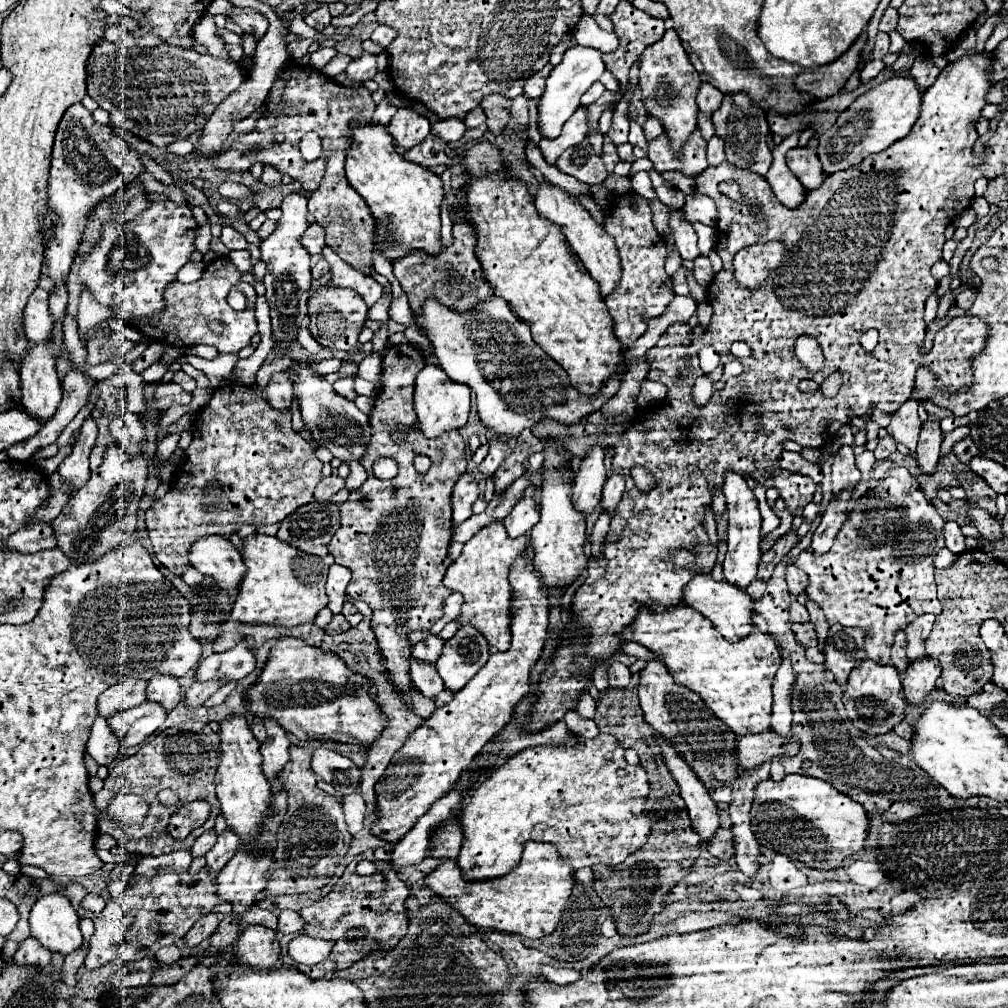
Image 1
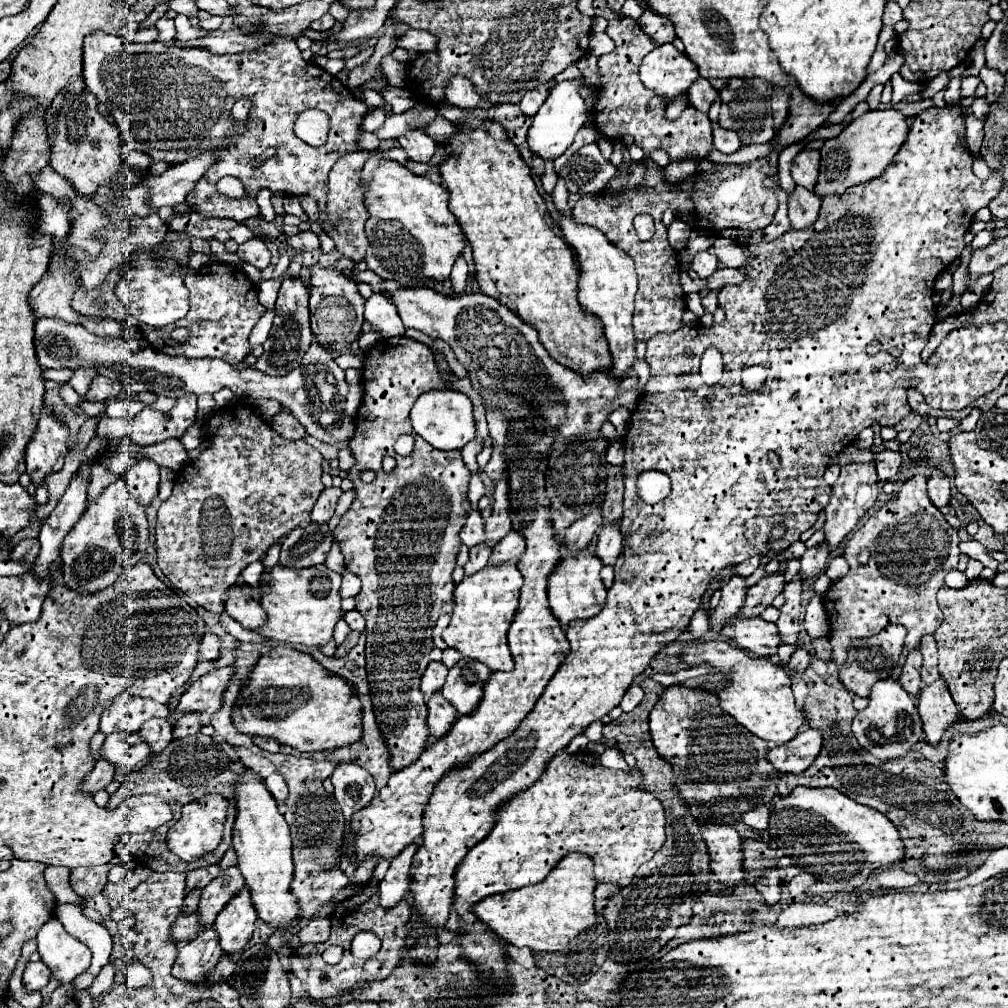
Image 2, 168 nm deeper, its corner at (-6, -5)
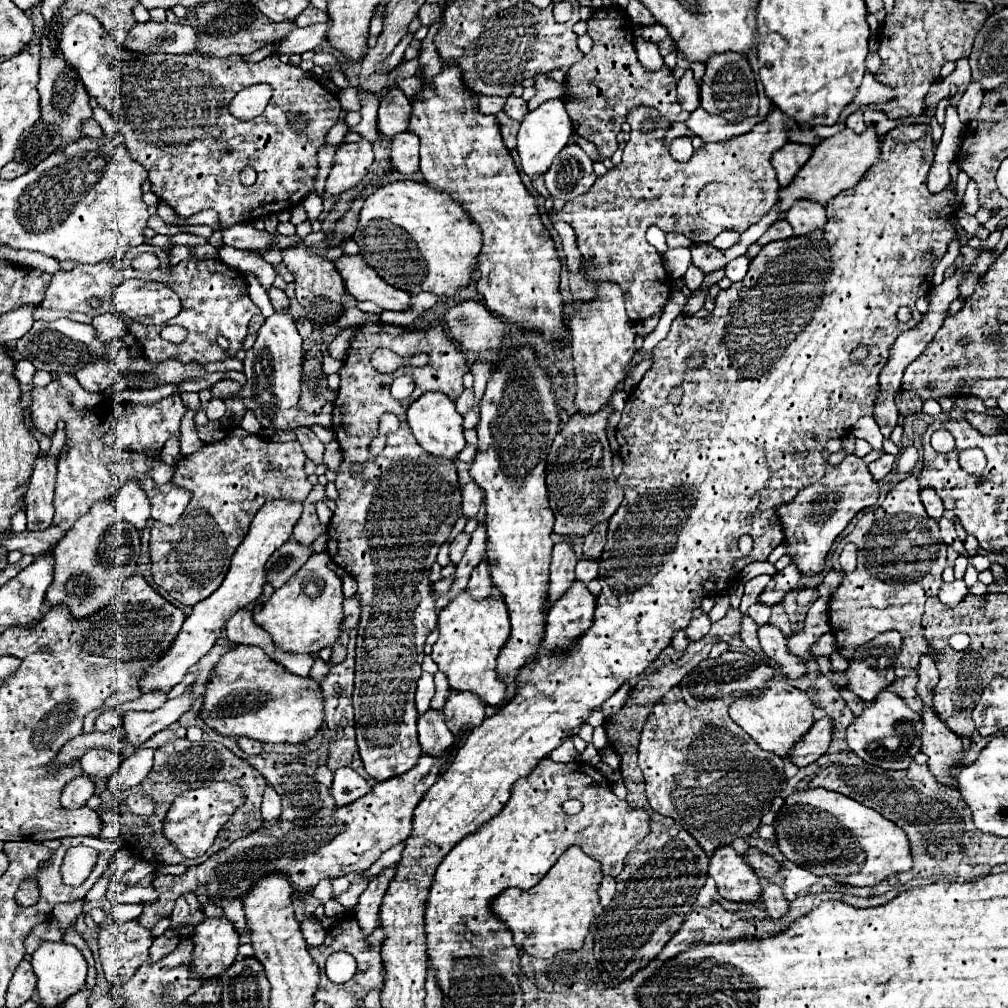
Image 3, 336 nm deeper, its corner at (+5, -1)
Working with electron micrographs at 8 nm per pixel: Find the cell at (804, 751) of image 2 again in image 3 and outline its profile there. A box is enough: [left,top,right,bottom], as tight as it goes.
[789,717,831,767]

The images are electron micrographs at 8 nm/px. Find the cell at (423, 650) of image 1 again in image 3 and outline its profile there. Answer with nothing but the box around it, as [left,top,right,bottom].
[415,673,435,713]

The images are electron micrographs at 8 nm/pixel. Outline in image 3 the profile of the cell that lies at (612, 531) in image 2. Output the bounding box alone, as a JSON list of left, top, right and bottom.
[575,557,599,583]

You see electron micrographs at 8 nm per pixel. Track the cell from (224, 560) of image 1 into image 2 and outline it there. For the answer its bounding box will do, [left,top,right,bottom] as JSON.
[226,585,266,629]

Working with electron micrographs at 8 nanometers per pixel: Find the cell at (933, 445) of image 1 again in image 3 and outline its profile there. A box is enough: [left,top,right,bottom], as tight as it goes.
[921,489,945,519]

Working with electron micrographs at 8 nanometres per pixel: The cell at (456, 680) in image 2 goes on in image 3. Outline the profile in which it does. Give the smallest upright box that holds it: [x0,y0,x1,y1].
[443,689,487,735]

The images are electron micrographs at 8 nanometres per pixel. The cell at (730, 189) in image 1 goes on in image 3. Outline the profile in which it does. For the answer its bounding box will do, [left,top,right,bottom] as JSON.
[557,107,795,323]

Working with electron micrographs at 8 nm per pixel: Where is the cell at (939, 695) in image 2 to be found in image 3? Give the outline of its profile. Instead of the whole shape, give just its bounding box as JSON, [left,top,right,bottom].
[921,707,961,785]

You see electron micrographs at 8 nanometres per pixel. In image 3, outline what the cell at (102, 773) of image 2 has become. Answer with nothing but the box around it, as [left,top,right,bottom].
[61,775,95,807]

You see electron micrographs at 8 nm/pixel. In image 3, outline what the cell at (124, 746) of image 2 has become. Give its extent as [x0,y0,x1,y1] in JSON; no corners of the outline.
[81,747,119,779]

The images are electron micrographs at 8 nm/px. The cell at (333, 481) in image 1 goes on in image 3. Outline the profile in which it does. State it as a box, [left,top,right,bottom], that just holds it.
[293,485,325,545]

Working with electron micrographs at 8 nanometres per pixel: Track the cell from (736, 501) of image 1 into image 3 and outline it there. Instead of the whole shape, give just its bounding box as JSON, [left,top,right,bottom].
[685,613,711,641]

